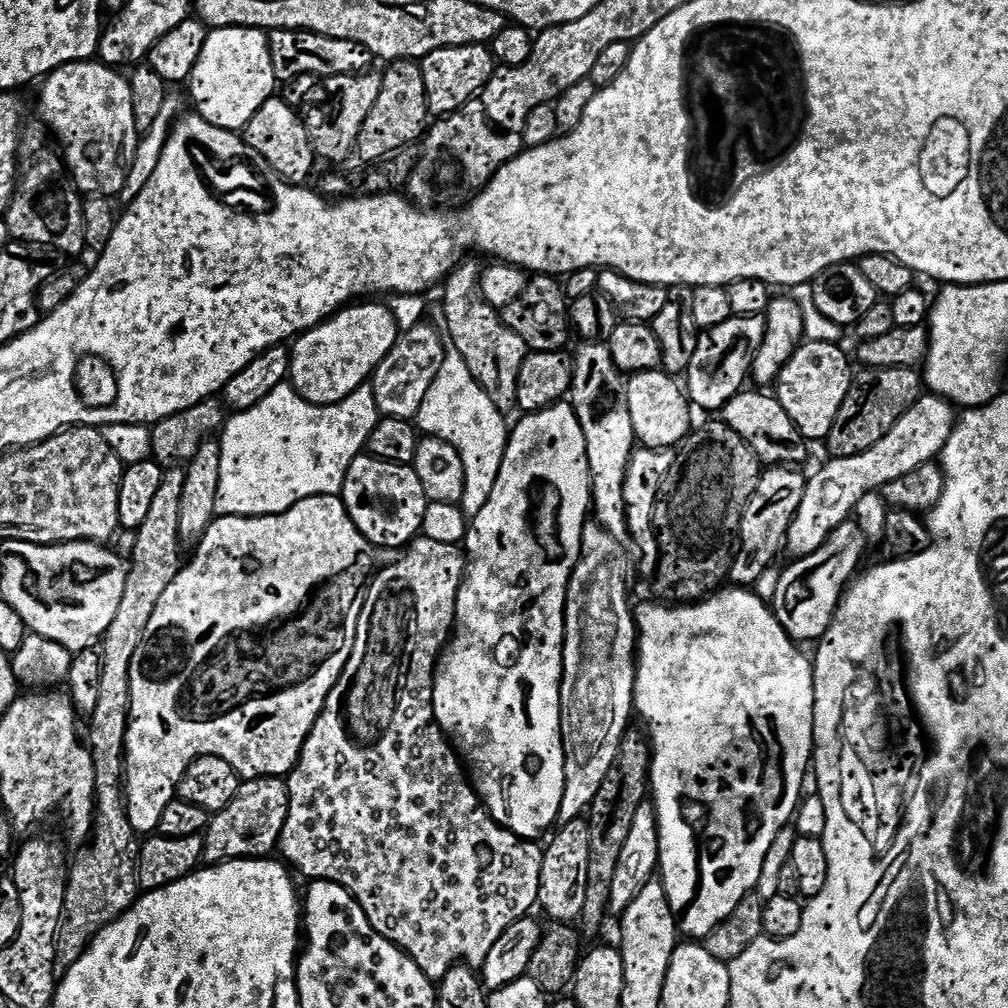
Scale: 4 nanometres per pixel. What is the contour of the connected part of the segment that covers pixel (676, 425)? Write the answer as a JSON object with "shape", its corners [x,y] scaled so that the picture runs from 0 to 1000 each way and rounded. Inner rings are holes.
{"shape":[[[658,367],[629,369],[622,374],[623,390],[621,399],[625,403],[625,419],[629,419],[632,438],[641,444],[670,445],[682,438],[688,428],[687,409],[683,390],[670,372]]]}

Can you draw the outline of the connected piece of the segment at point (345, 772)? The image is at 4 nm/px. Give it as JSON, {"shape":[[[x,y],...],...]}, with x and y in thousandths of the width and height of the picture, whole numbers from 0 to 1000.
{"shape":[[[420,534],[410,536],[400,545],[399,551],[390,560],[380,561],[370,570],[363,584],[359,609],[355,613],[351,645],[331,685],[327,685],[319,708],[313,713],[304,732],[296,756],[284,771],[288,800],[284,819],[280,819],[276,838],[277,848],[295,866],[298,864],[300,868],[306,869],[307,874],[326,873],[342,881],[359,899],[367,919],[371,919],[371,923],[375,923],[379,931],[383,931],[388,937],[394,937],[403,947],[408,948],[415,962],[419,962],[419,966],[423,966],[423,970],[430,974],[442,970],[447,960],[459,956],[469,962],[479,961],[482,946],[486,946],[490,935],[494,935],[494,931],[498,931],[498,927],[506,923],[510,915],[525,908],[529,904],[528,900],[530,902],[533,900],[540,850],[540,841],[533,834],[519,833],[506,822],[499,821],[487,810],[484,803],[478,800],[476,789],[473,788],[467,773],[462,769],[461,759],[439,724],[433,719],[431,712],[429,679],[433,675],[433,661],[437,649],[450,626],[452,594],[461,570],[462,552],[453,541]]]}

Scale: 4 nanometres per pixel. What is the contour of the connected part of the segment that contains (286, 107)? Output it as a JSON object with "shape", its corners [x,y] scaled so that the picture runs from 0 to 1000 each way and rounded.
{"shape":[[[285,98],[265,99],[260,109],[256,109],[252,117],[248,117],[248,121],[240,129],[240,134],[247,145],[256,149],[258,159],[275,171],[281,179],[299,185],[307,182],[306,174],[309,173],[310,166],[315,163],[315,156],[310,148],[310,138],[306,126],[302,124],[301,114],[287,103]]]}

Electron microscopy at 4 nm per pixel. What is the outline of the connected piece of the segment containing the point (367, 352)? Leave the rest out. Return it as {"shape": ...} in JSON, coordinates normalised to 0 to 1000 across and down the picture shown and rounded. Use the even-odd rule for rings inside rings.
{"shape":[[[353,300],[348,304],[342,304],[332,313],[326,313],[314,325],[299,329],[297,333],[293,334],[288,345],[290,354],[288,380],[297,393],[304,395],[304,399],[309,401],[339,399],[347,391],[351,391],[351,387],[362,384],[366,380],[369,370],[379,359],[379,355],[383,355],[383,351],[387,351],[387,347],[393,342],[393,337],[397,334],[399,326],[393,322],[391,312],[384,301],[369,301],[373,300]]]}

